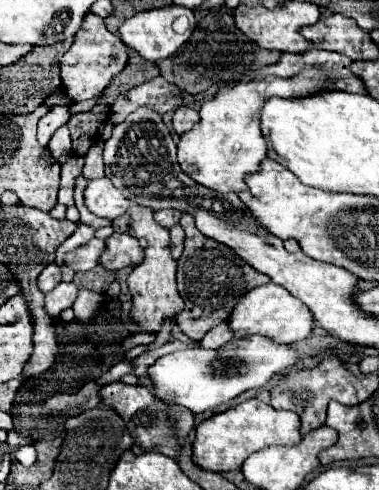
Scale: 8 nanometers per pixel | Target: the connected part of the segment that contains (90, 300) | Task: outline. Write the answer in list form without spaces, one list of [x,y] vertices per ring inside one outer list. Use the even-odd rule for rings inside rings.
[[[82,288],[78,292],[78,298],[76,298],[74,306],[72,306],[72,310],[76,312],[76,320],[78,322],[88,322],[94,316],[94,312],[98,310],[98,306],[100,306],[102,300],[104,300],[102,294],[92,292],[88,288]]]

